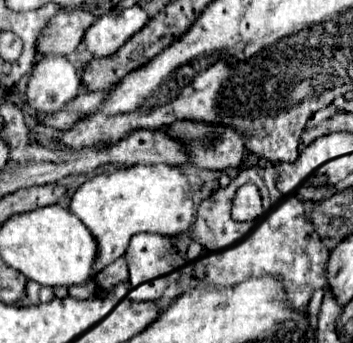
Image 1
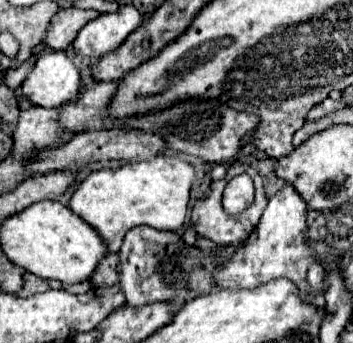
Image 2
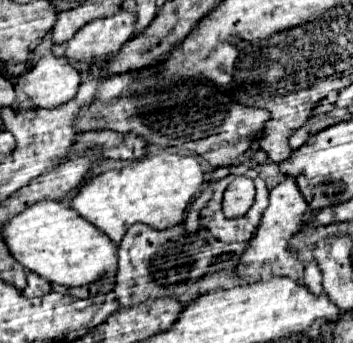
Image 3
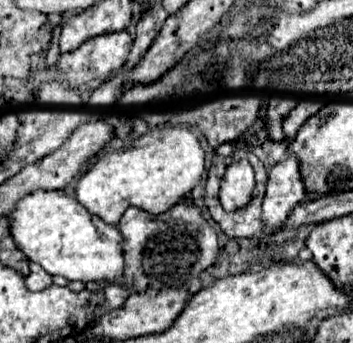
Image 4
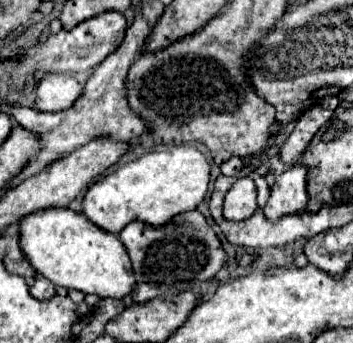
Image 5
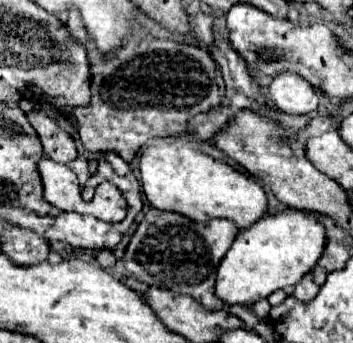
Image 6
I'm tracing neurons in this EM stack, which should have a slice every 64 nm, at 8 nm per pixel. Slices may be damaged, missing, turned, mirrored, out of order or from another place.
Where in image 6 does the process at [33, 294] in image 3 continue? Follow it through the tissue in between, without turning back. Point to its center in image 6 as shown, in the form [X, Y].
[305, 291]

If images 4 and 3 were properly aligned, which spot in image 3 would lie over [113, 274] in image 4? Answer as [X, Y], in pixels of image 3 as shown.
[114, 283]

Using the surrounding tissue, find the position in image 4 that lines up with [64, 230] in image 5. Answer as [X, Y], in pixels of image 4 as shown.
[62, 218]

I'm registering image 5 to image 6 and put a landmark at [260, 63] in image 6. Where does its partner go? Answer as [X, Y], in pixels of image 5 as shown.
[92, 63]

